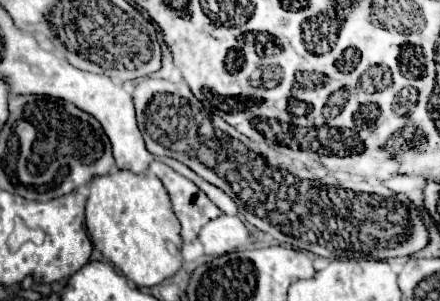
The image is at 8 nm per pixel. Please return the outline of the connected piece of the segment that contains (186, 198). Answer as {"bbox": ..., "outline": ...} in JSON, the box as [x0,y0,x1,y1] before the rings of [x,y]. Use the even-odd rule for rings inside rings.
{"bbox":[149,161,221,243],"outline":[[[153,161],[149,165],[149,171],[161,179],[161,183],[165,185],[165,189],[169,193],[173,211],[181,223],[183,243],[195,241],[201,227],[207,221],[221,215],[221,209],[217,209],[217,205],[213,201],[209,201],[209,197],[193,181],[179,175],[165,163]]]}

